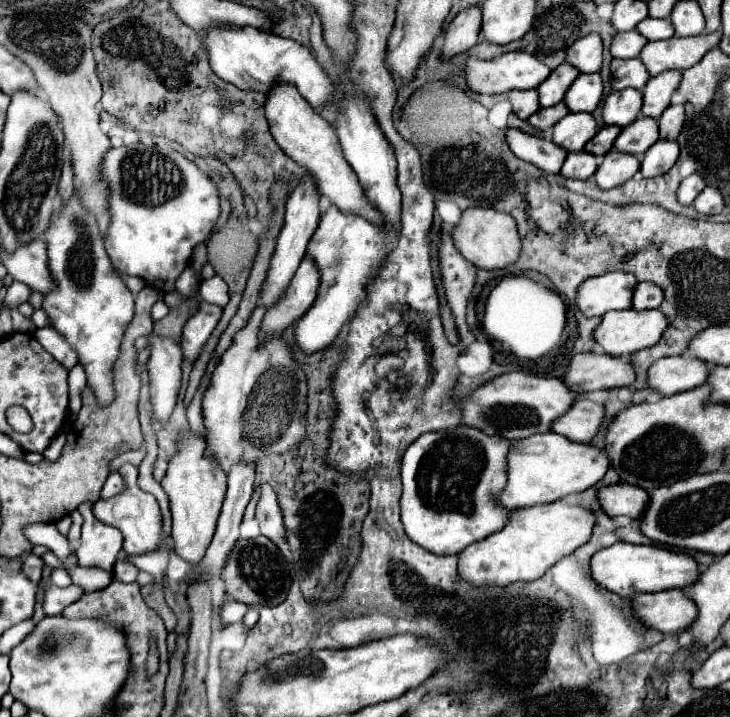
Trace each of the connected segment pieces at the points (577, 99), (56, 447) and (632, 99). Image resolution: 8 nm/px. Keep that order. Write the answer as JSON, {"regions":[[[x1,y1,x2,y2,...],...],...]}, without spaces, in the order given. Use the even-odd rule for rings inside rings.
{"regions":[[[583,73,579,75,565,95,565,103,571,111,595,111,603,97,603,81,599,73]],[[60,432,58,433,60,435,57,435,55,439,52,440,52,443,49,445,49,447,43,452,44,458,55,461,58,459,62,453,63,447,66,442,66,433]],[[637,89,613,91,613,93,605,99,603,119,605,119,607,125,627,127,627,125,631,125,637,117,641,117,641,105,643,105,641,91,637,91]]]}

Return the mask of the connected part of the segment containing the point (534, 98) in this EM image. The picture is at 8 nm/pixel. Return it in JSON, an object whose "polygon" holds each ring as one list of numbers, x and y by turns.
{"polygon":[[537,89,511,91,511,93,509,93,509,99,511,99,511,105,513,105,513,113,515,113,519,119,529,119,533,113,537,113,537,111,541,109]]}

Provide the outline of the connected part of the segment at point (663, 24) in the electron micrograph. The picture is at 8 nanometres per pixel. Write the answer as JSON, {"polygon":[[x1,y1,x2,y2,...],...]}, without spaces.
{"polygon":[[647,17,645,21,641,21,637,25,637,31,647,37,649,41,657,41,657,39,669,39,675,35,673,23,671,19,655,19,655,17]]}

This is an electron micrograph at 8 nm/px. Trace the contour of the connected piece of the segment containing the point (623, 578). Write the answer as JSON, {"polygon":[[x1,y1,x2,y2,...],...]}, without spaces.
{"polygon":[[625,541,597,551,591,557,591,571,599,585,621,597,629,597,635,591,655,593,667,589,685,589,697,583,701,575,699,563,683,551,671,551,657,545,631,545]]}

